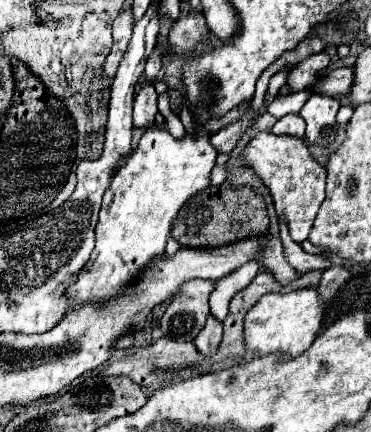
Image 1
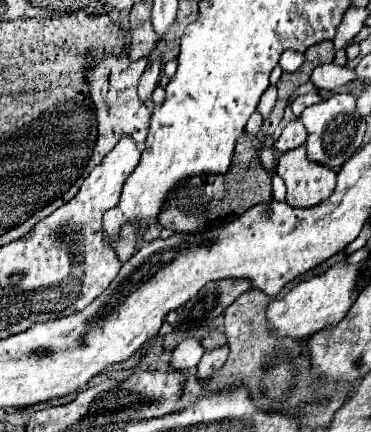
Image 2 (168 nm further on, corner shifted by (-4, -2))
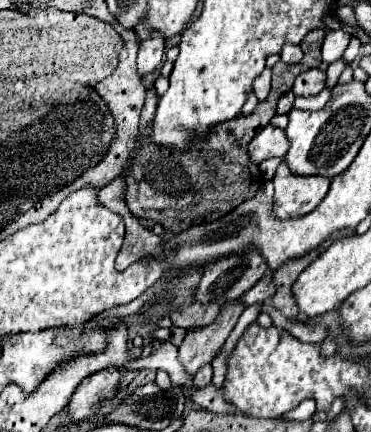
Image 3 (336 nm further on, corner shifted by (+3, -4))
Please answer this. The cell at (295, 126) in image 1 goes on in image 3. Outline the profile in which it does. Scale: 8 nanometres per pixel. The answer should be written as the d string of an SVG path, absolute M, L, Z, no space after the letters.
M265 126L249 144L247 144L247 152L249 158L253 158L255 164L261 164L263 160L269 158L281 158L285 156L289 150L289 140L285 136L285 132L277 126Z

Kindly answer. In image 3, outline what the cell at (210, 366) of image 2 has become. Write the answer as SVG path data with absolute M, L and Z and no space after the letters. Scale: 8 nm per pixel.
M203 364L203 366L199 368L199 372L195 374L195 378L193 378L193 386L195 386L195 388L205 388L205 386L209 386L209 384L211 384L211 376L213 376L211 364Z

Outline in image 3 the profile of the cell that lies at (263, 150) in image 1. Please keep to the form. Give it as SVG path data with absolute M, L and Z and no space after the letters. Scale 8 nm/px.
M281 164L277 168L273 184L275 218L299 218L319 206L319 202L329 192L331 180L325 176L295 176L289 172L287 164Z

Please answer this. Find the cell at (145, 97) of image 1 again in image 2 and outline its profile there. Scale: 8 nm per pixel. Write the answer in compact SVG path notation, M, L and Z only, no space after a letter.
M156 60L156 62L152 62L152 64L146 68L146 72L142 74L140 84L138 84L138 98L140 98L142 102L148 102L150 96L152 96L152 92L156 90L158 80L160 80L160 70L162 70L162 66L160 66L160 62Z

